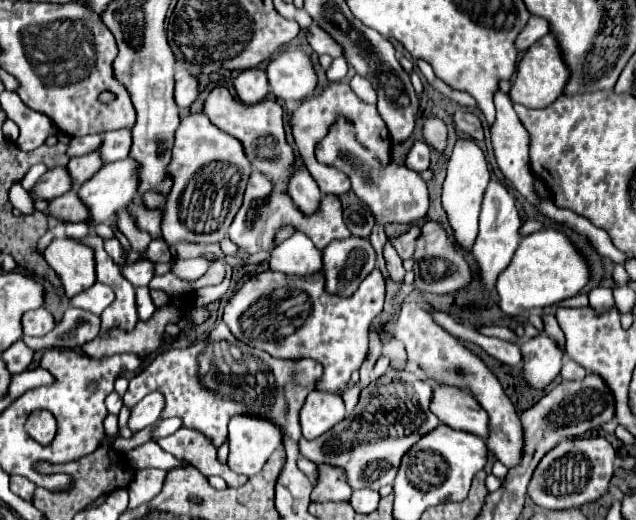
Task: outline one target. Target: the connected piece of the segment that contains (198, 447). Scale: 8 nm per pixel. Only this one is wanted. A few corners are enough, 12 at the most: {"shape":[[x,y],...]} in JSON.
{"shape":[[192,428],[157,441],[189,460],[204,476],[222,476],[230,488],[248,478],[218,462],[218,448]]}

